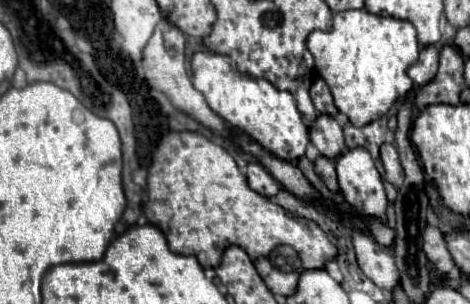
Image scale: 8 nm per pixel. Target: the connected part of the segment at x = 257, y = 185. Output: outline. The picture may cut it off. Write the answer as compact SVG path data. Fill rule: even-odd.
M249 162L249 166L247 166L247 182L255 192L259 192L263 196L275 196L279 192L277 180L259 162Z

